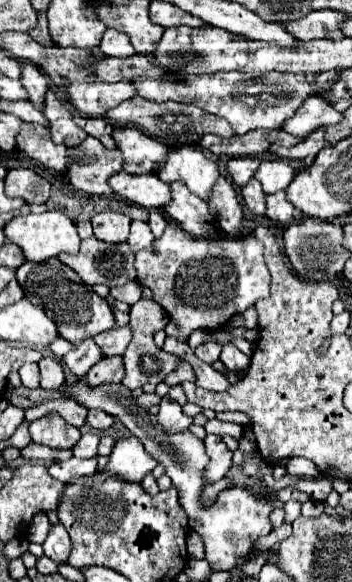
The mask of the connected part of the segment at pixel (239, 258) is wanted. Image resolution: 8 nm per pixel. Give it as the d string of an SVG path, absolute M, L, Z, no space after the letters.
M167 225L163 235L151 243L151 247L135 255L137 281L153 291L153 299L167 311L169 323L165 333L179 341L187 341L197 329L215 331L223 327L233 315L249 309L257 299L269 297L269 271L263 259L263 245L253 237L233 239L195 239L175 225Z

